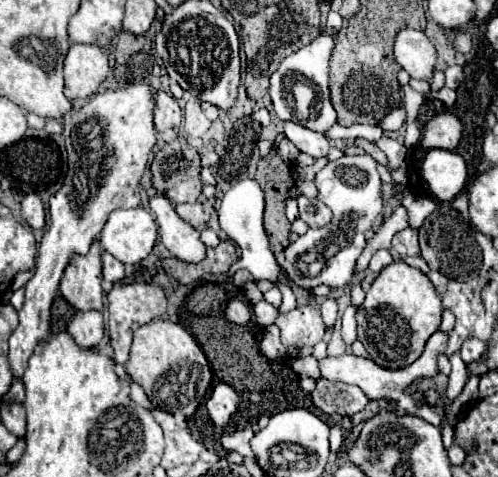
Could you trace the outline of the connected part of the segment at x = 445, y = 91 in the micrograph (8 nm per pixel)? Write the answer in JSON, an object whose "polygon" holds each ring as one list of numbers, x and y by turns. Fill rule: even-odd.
{"polygon":[[444,87,436,93,430,93,428,97,440,100,446,107,452,107,456,102,457,94,455,90]]}

